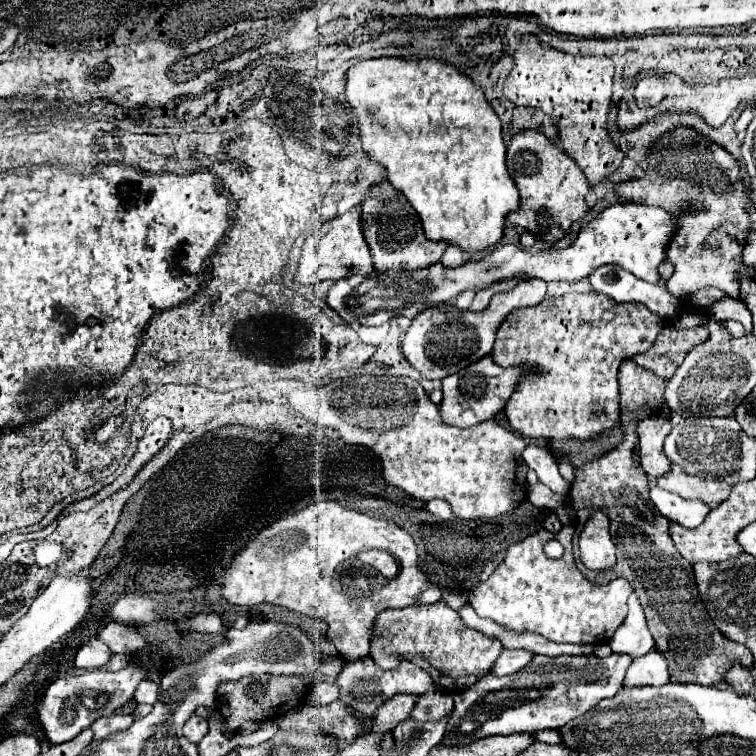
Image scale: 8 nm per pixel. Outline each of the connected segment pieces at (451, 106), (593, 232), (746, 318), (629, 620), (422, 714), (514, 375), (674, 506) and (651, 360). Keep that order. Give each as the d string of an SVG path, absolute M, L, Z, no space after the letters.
M381 56L381 58L369 58L369 60L357 60L345 74L345 98L349 102L349 108L353 116L357 118L357 128L359 128L359 140L363 144L363 152L367 154L369 160L379 162L387 170L387 180L393 188L405 194L405 198L411 202L415 212L419 214L423 222L425 236L429 240L447 240L451 244L461 246L463 250L475 252L483 250L485 246L497 244L503 236L505 228L505 216L519 206L519 192L517 186L513 184L507 166L505 166L505 142L503 142L503 130L501 130L501 120L495 114L493 104L485 98L485 92L479 84L473 82L473 78L461 74L461 70L445 60L437 58L401 58L401 56Z
M613 204L605 208L595 220L591 220L585 228L581 228L575 240L567 246L521 246L521 244L497 244L491 252L485 254L479 262L467 262L457 268L447 268L441 262L427 268L427 280L435 284L435 306L447 304L457 294L469 288L489 288L495 282L503 282L515 276L533 276L545 282L551 280L583 280L595 268L603 264L619 264L633 276L647 280L657 286L665 286L665 280L659 276L657 266L665 260L663 252L667 246L667 238L671 238L675 218L671 218L663 208L645 206L645 204Z
M721 298L717 300L711 310L709 310L717 320L739 320L743 326L745 326L745 332L751 334L751 312L749 308L741 302L741 300L735 300L735 298Z
M635 594L629 596L629 614L623 620L623 624L613 634L609 646L617 654L629 654L633 658L639 658L647 654L653 648L655 640L647 628L647 618L641 608L641 602Z
M429 690L425 692L419 700L417 706L411 714L411 718L423 722L423 720L443 720L445 716L451 714L451 710L455 708L453 704L453 694L449 690Z
M485 356L483 360L477 360L475 364L467 366L463 372L443 378L443 400L439 404L443 424L471 428L479 422L493 418L497 412L505 408L507 400L511 398L511 392L519 382L519 376L521 376L519 368L499 368L491 356Z
M653 486L649 490L651 502L655 504L655 508L670 521L677 522L686 528L696 528L705 520L707 516L707 504L703 504L701 500L683 500L677 494L671 494L667 490L661 490L657 486Z
M667 322L659 332L655 344L647 352L637 354L633 360L639 366L655 372L659 378L669 380L675 368L679 368L679 364L687 356L687 352L699 342L705 342L707 338L709 338L709 330L705 326L681 330L675 328L673 322Z

